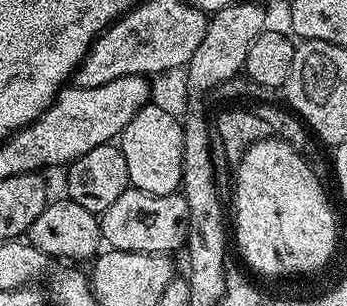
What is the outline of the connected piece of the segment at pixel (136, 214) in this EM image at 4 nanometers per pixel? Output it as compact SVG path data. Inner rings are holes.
M127 189L100 215L99 221L104 245L132 254L172 255L172 250L181 250L186 245L189 234L188 204L180 192L155 196L142 190Z

